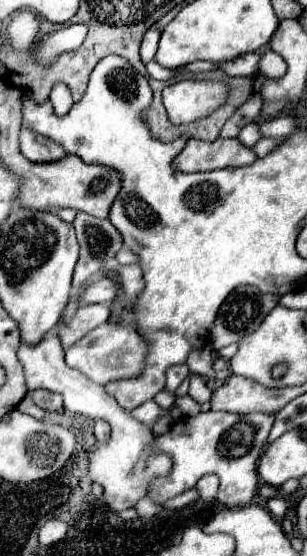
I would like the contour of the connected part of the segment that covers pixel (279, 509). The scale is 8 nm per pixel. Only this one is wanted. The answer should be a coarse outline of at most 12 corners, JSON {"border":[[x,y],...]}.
{"border":[[274,496],[268,500],[268,510],[276,518],[284,518],[290,508],[290,498]]}

